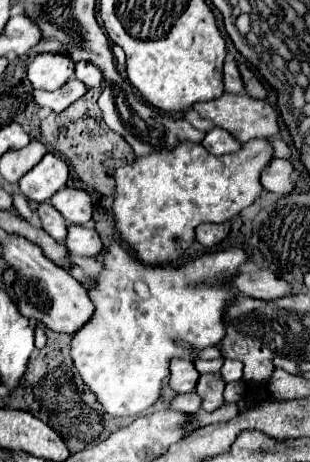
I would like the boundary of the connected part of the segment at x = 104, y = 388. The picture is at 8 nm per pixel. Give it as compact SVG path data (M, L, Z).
M121 239L111 241L97 257L101 263L99 275L85 285L89 299L95 305L93 317L71 337L71 357L85 385L95 393L97 401L113 417L135 417L149 409L161 397L163 385L169 383L169 363L175 357L195 361L197 353L209 345L219 345L225 337L225 309L239 295L233 289L233 273L247 263L245 247L227 247L215 253L205 253L181 265L141 265Z

